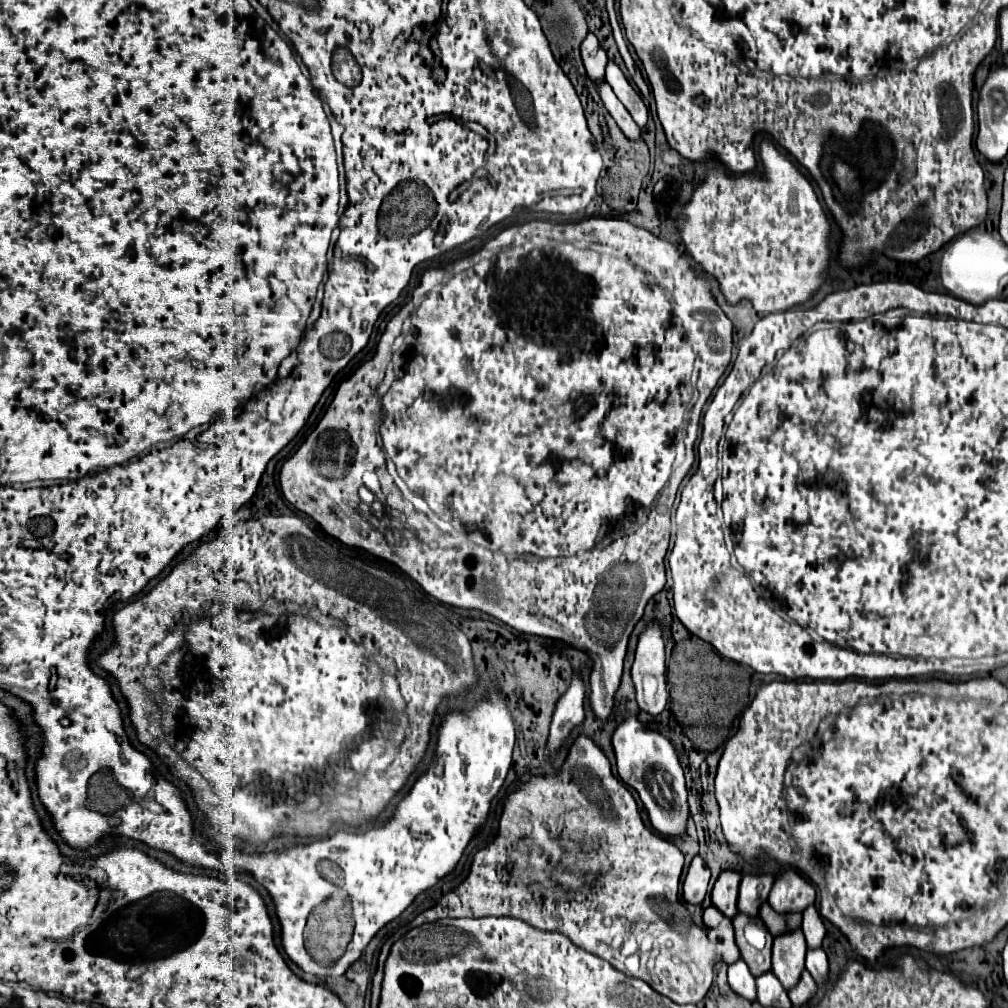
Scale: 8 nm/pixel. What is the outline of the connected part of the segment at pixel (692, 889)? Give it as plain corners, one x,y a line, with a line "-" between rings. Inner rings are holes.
696,855
692,859
688,873
686,873
686,879
682,883
684,899
688,903
702,903
706,889
708,889
708,881
710,881
710,869
708,869
706,861
700,855

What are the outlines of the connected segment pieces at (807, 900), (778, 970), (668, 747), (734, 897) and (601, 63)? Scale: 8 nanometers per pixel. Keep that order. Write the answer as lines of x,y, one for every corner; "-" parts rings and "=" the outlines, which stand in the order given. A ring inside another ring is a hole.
784,869
778,873
768,903
774,909
786,911
804,911
816,900
816,889
808,879
804,879
796,869
=
802,929
786,931
774,937
772,947
772,971
784,985
790,989
800,979
800,969
804,969
804,955
806,955
806,939
=
626,715
622,723
612,733
612,747
616,755
616,769
620,779
638,791
652,827
658,833
666,835
682,835
688,819
688,803
686,803
686,785
684,771
678,761
678,753
668,737
658,731
652,731
640,723
638,715
=
726,869
718,875
714,889
712,889
712,905
720,909
726,917
734,917
738,913
738,885
740,885
742,873
734,869
=
594,33
586,35
586,39
582,41
580,51
582,51
582,61
584,61
588,77
598,81
604,75
604,67
608,63
608,57
606,57
606,51
600,47

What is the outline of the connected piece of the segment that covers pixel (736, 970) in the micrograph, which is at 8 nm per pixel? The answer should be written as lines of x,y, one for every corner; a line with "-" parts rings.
738,959
738,961
732,963
732,965
728,965
728,983
730,983
730,987
732,987
738,995
742,995
742,997
746,997
746,999
750,999
750,1001
756,999
754,977
752,977
748,965
746,965
742,959

